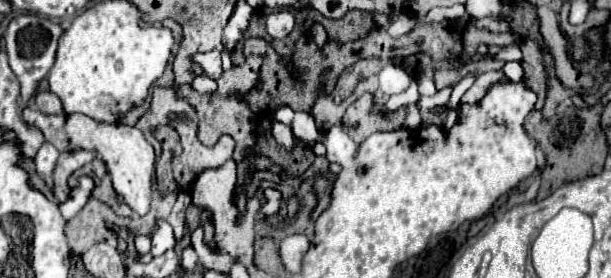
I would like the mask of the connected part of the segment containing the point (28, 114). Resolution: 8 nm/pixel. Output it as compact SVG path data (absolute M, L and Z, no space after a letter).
M24 107L22 119L34 127L38 127L46 141L52 143L60 151L74 151L74 149L94 149L100 153L102 161L108 167L112 177L112 185L118 195L138 213L144 215L151 204L151 193L155 183L156 153L154 147L144 139L144 135L136 127L128 127L124 123L104 125L102 121L92 121L92 117L84 117L82 113L74 115L44 115L42 111Z

